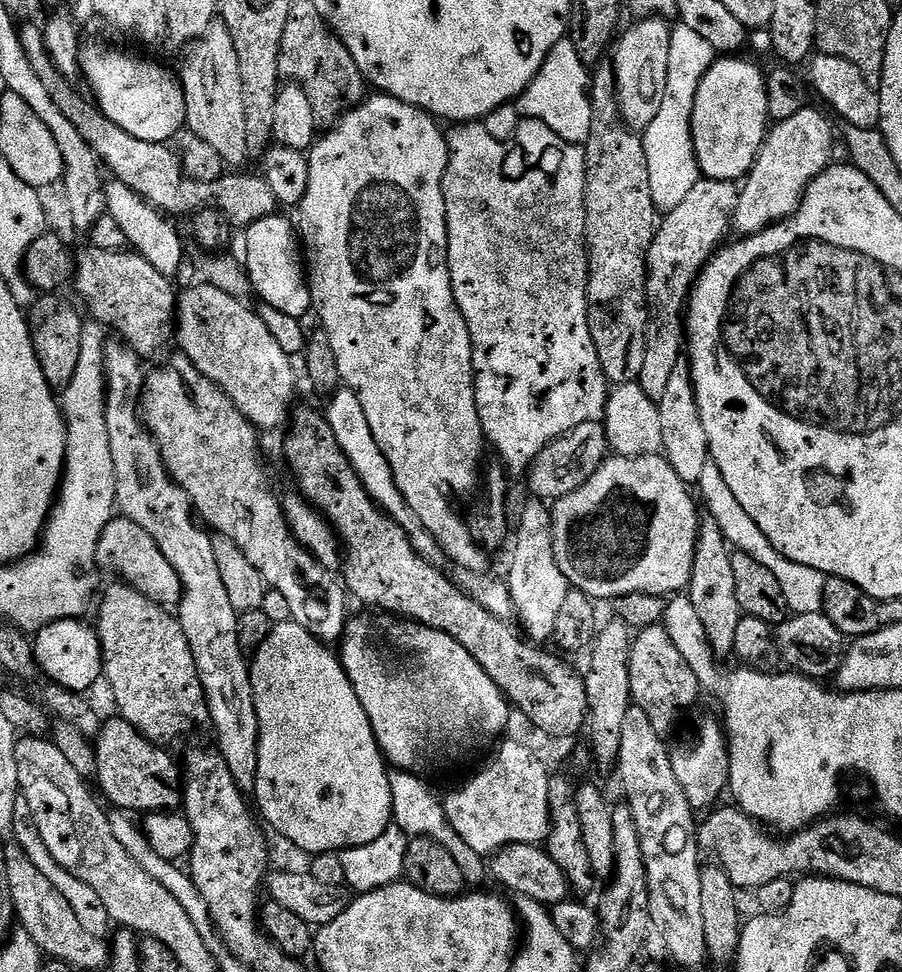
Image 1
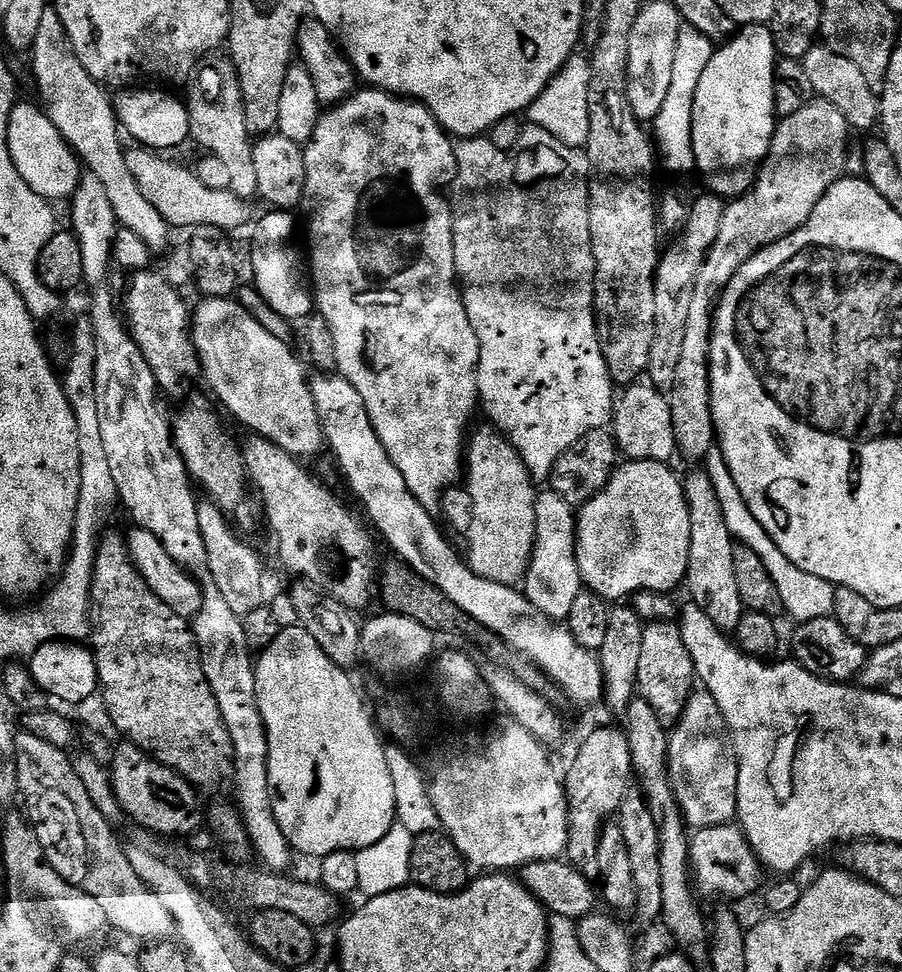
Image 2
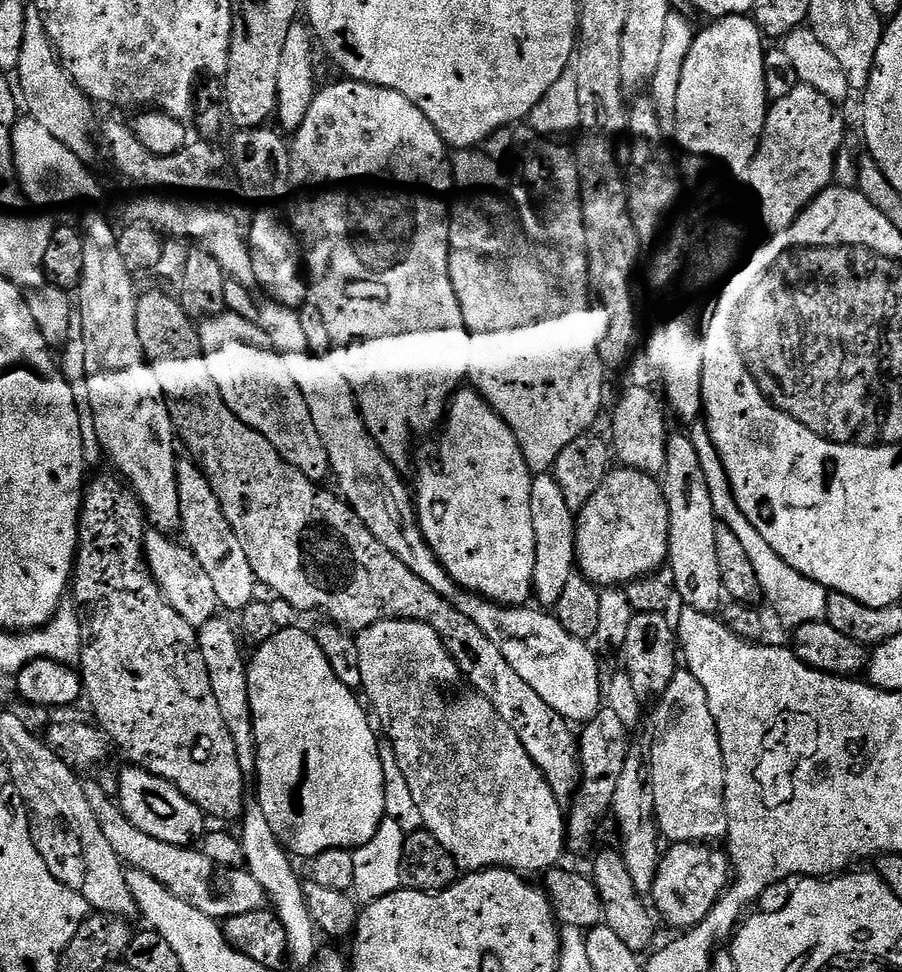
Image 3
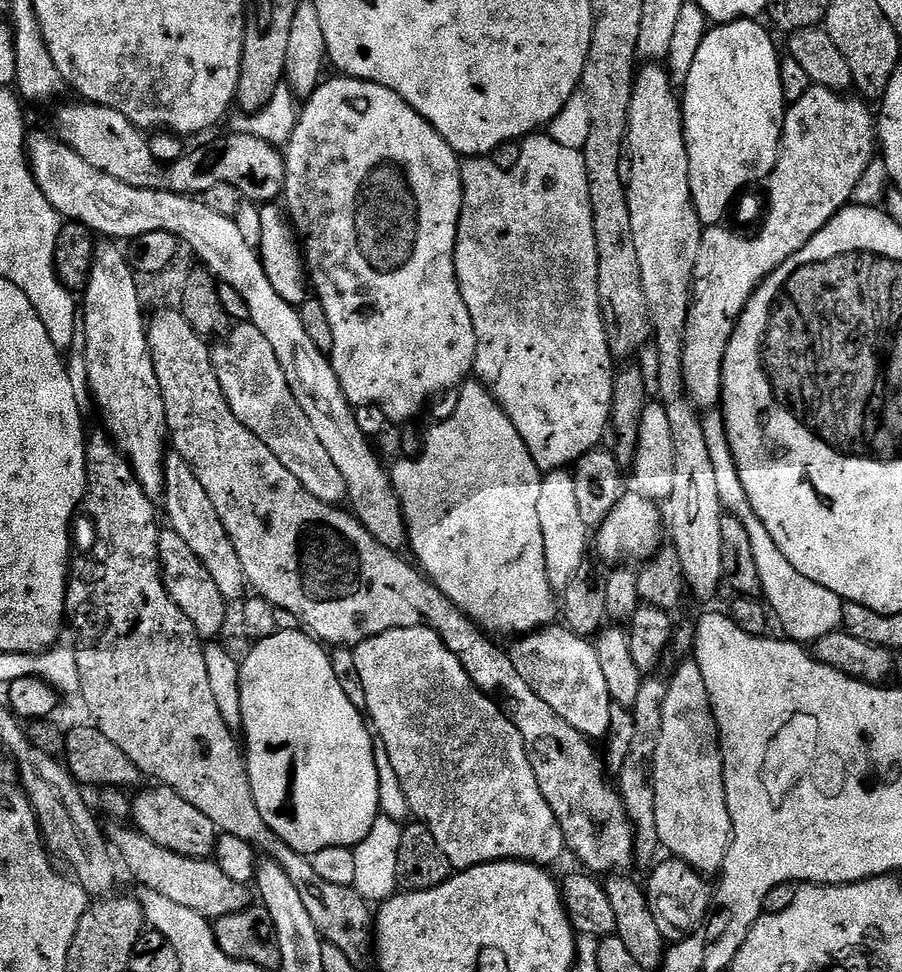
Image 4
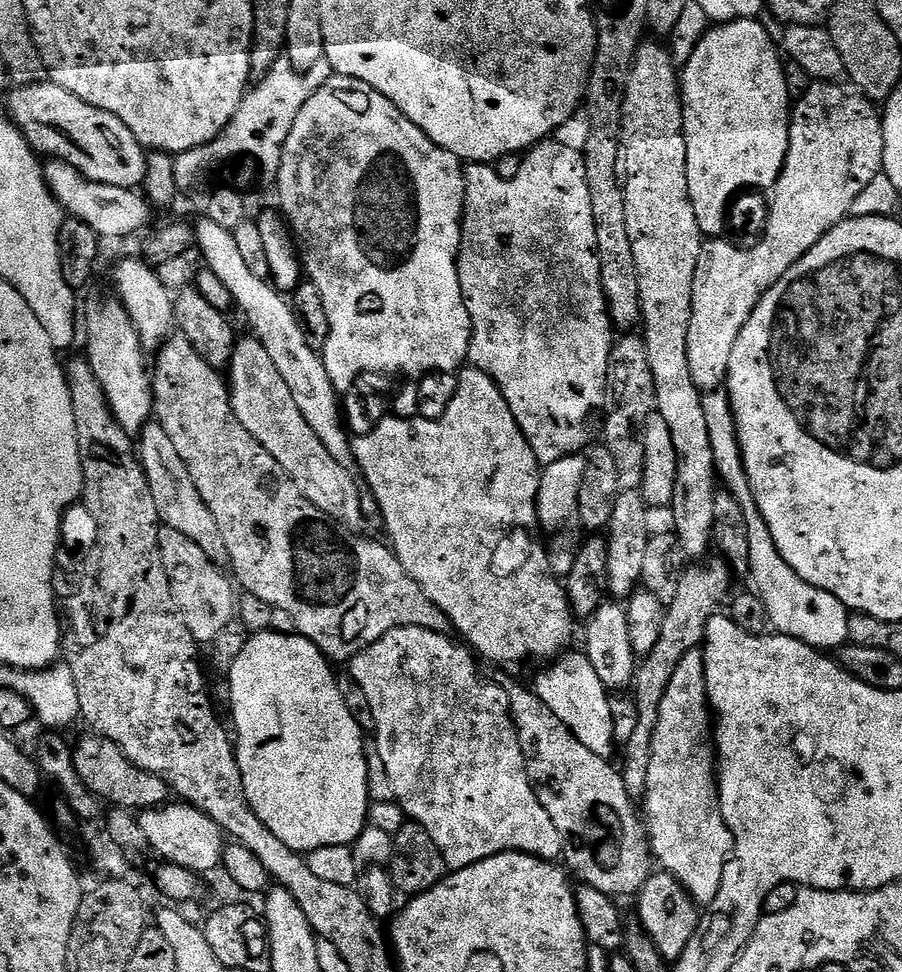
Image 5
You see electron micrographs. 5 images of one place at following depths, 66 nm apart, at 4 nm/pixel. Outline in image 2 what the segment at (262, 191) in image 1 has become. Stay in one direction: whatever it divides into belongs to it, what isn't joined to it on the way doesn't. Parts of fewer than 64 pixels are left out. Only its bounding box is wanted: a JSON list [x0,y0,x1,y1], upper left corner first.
[130,150,240,230]

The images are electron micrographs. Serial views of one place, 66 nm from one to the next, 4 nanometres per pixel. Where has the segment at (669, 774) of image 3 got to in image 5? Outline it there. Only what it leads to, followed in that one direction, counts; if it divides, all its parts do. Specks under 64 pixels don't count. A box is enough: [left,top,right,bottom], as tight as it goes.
[642,651,732,906]

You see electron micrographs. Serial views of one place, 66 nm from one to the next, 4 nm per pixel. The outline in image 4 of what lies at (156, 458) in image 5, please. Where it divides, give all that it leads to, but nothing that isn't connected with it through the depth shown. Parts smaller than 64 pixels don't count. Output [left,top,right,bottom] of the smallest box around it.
[162,454,246,601]

